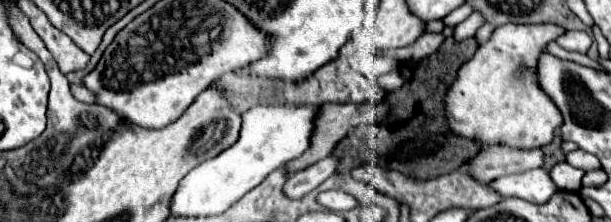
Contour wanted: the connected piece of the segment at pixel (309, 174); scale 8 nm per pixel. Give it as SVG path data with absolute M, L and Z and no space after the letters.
M328 156L324 160L318 160L316 164L312 164L306 170L300 170L296 174L290 174L290 178L284 184L284 194L288 198L300 198L304 194L308 194L310 190L318 188L328 176L332 176L338 168L338 158L336 156Z

